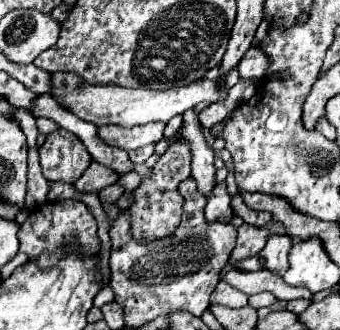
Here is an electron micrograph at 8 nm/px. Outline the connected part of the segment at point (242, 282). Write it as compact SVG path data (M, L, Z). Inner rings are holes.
M227 265L221 273L221 279L247 295L271 291L277 299L285 299L285 301L291 301L291 299L309 299L311 301L313 299L313 293L309 289L291 287L279 275L273 275L271 271L265 271L265 269L241 273L241 271L235 271L233 267Z

